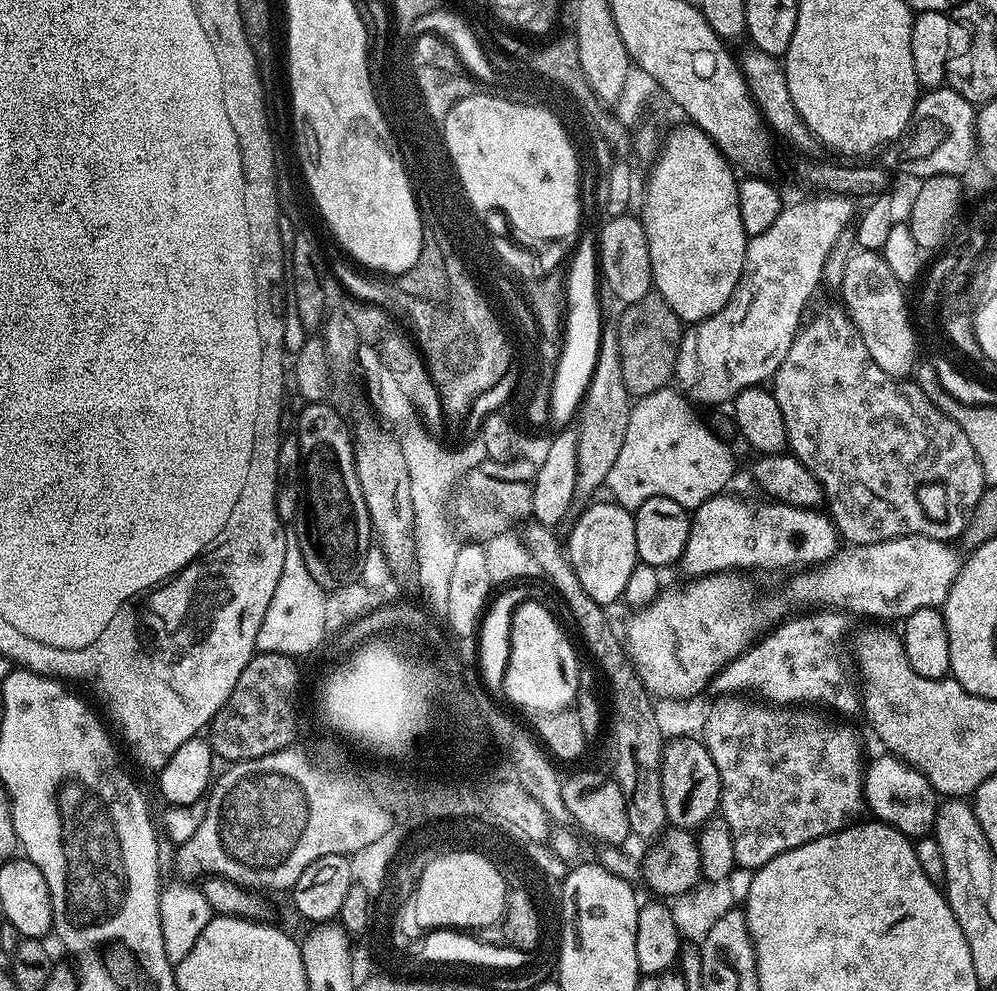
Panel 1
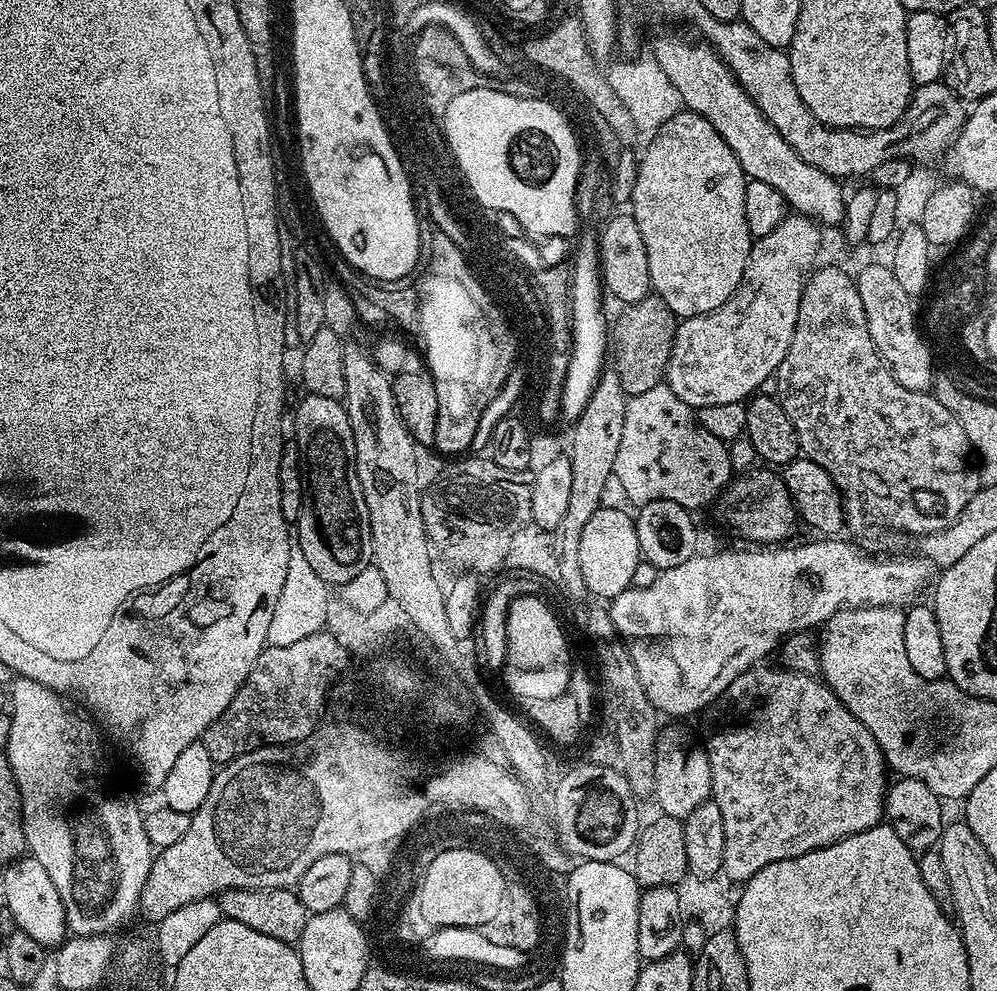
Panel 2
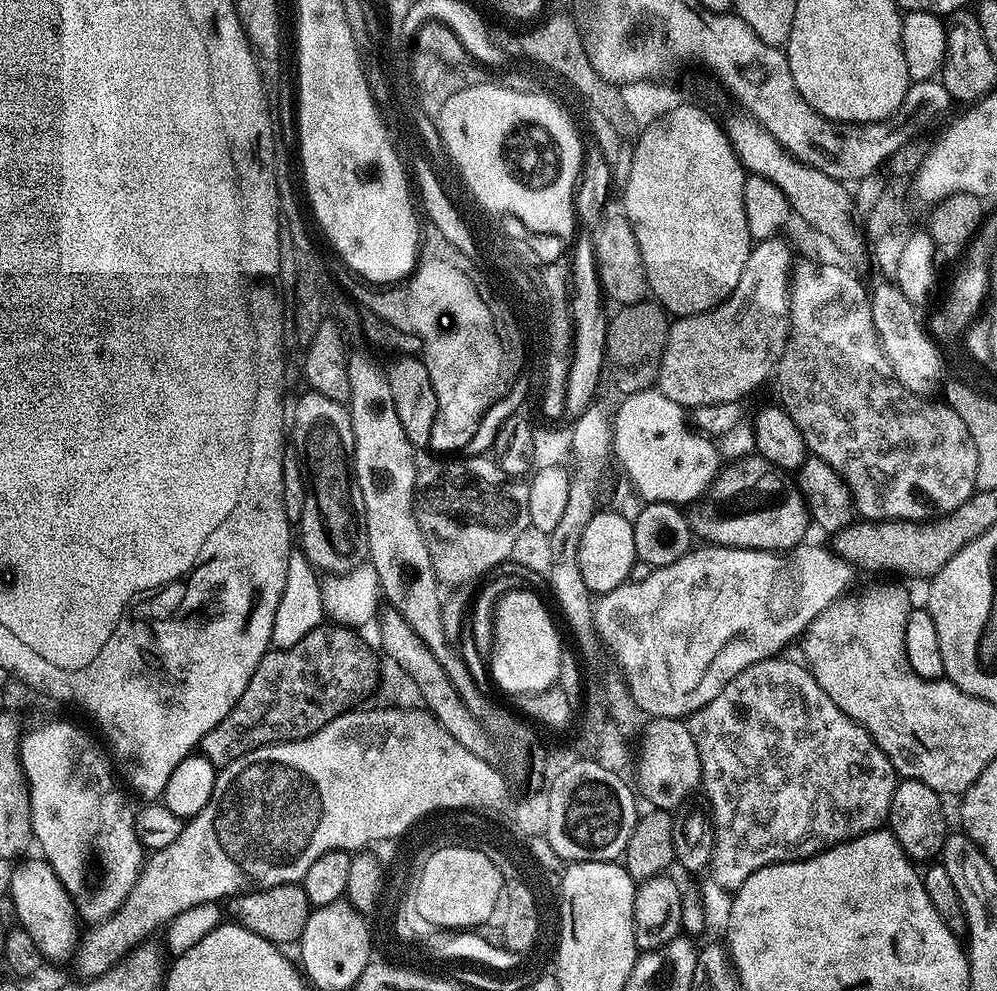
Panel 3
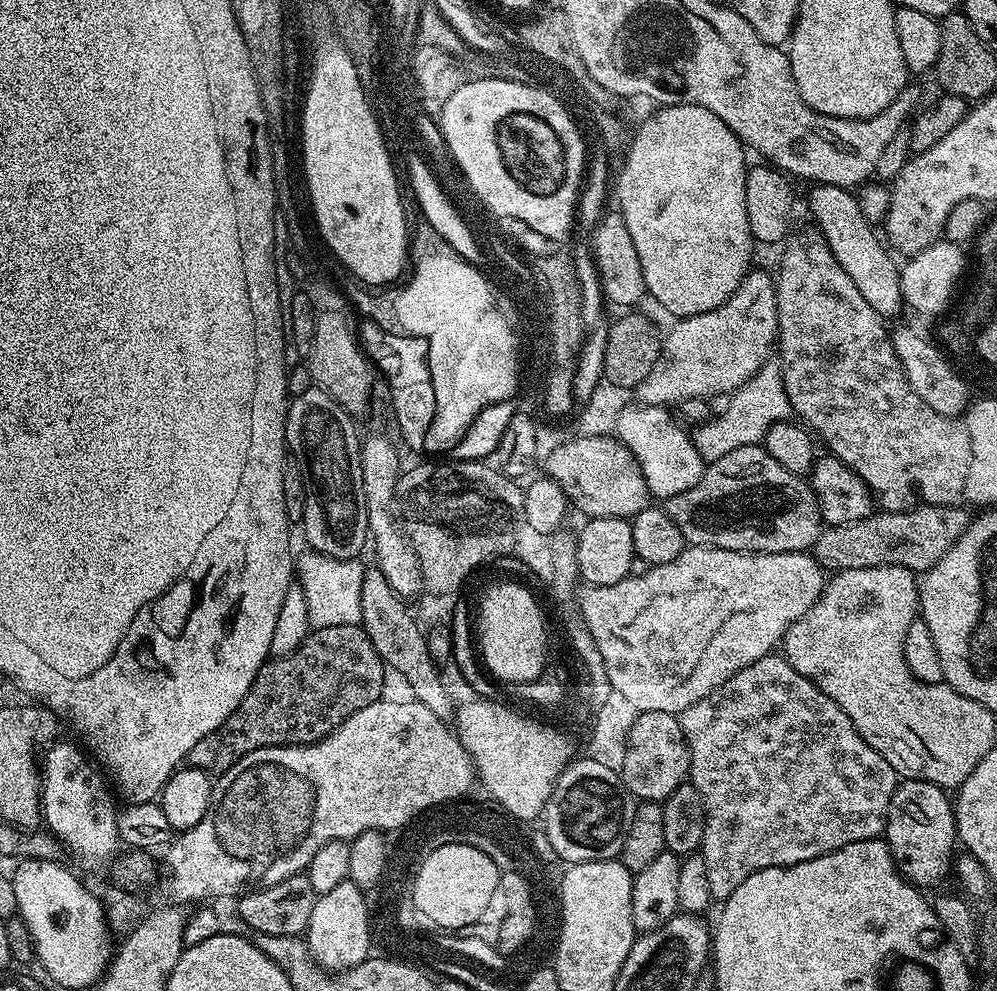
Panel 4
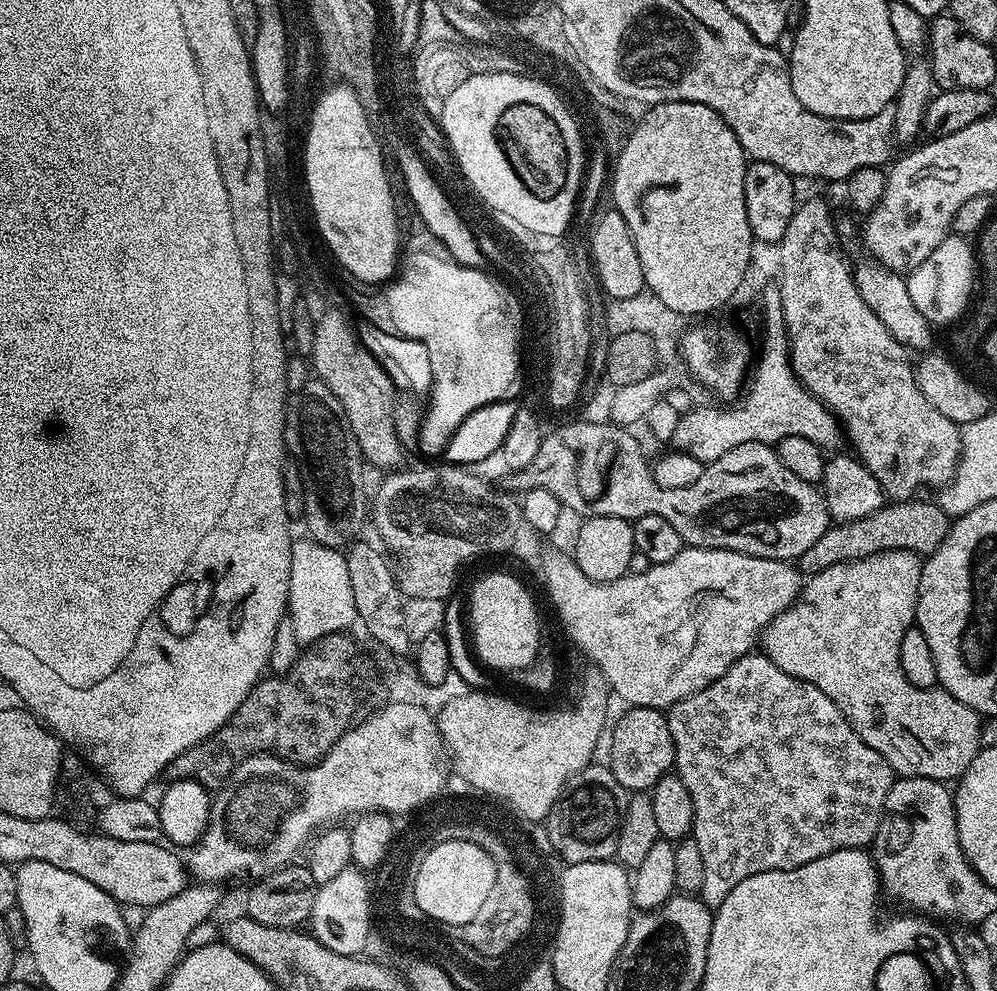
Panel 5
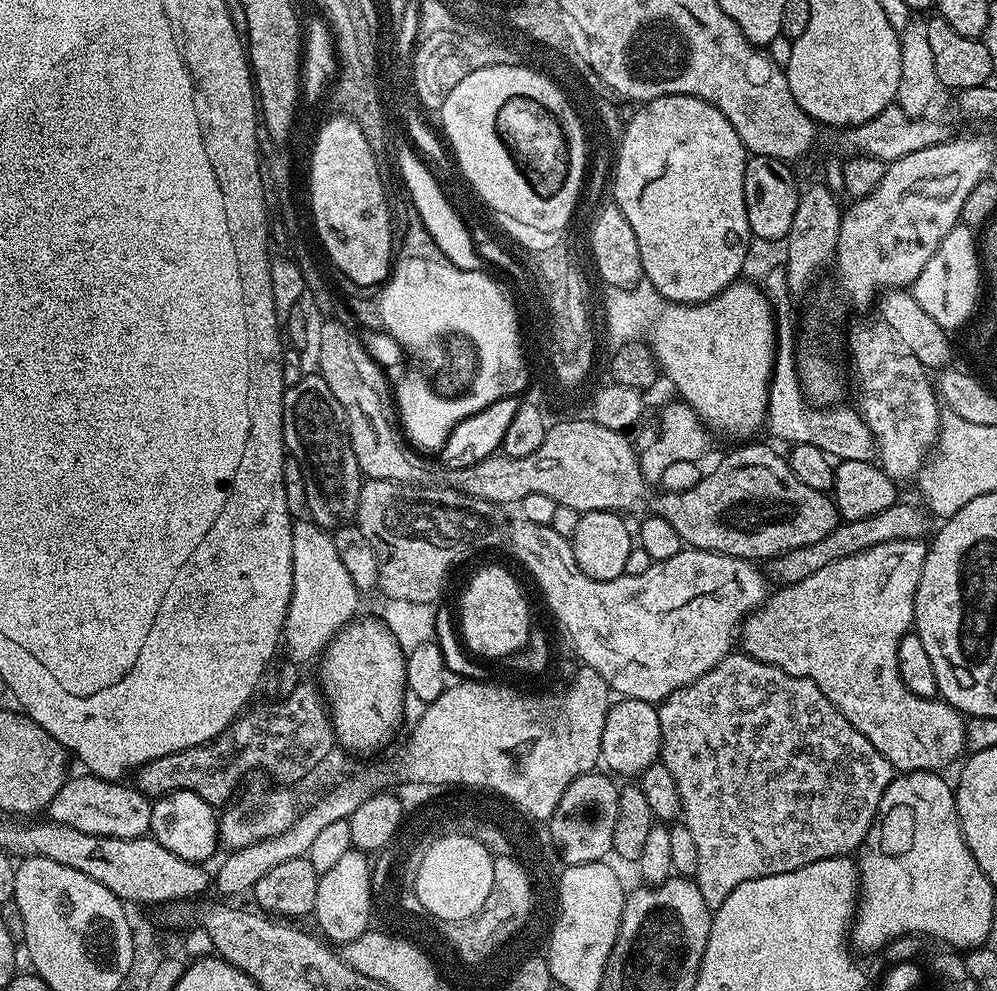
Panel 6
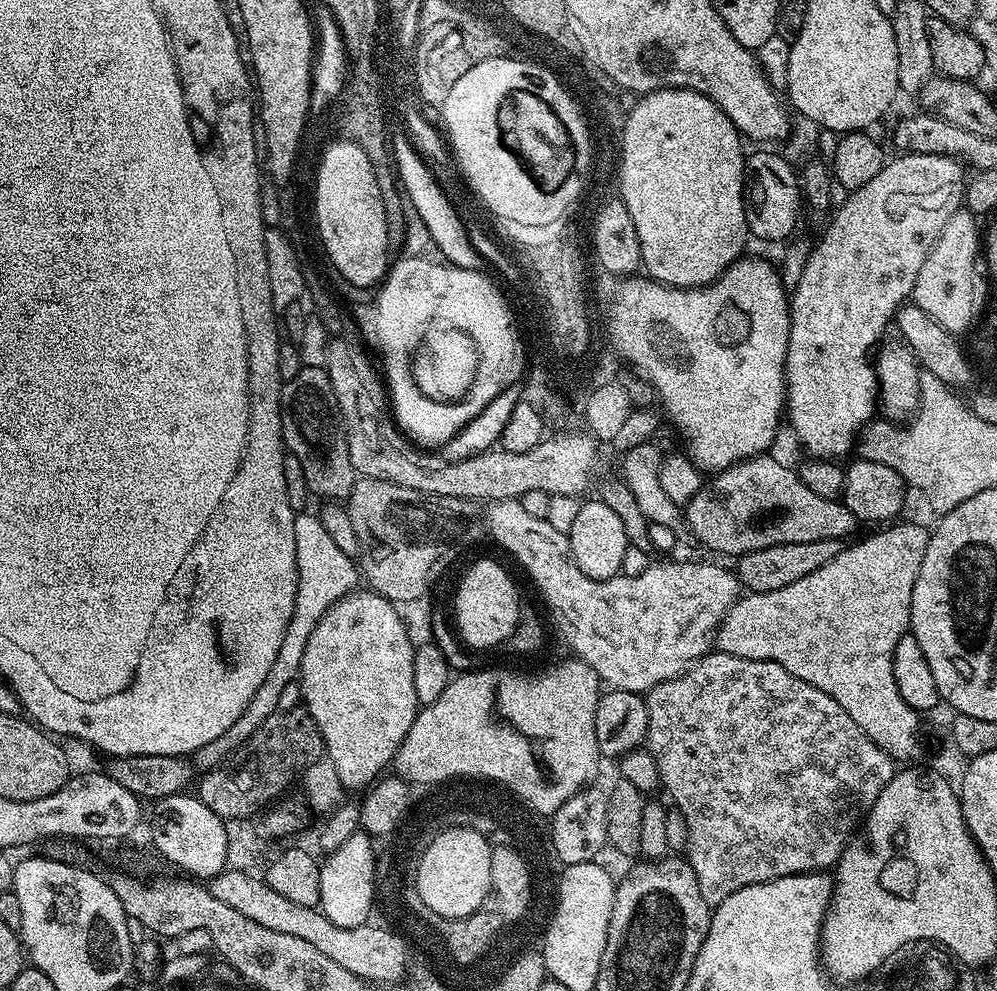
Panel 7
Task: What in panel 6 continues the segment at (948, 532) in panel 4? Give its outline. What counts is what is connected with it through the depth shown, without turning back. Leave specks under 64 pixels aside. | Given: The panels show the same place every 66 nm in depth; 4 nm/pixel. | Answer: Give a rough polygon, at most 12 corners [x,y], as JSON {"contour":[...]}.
{"contour":[[898,502],[843,521],[766,564],[780,586],[898,538],[927,537],[929,517]]}

